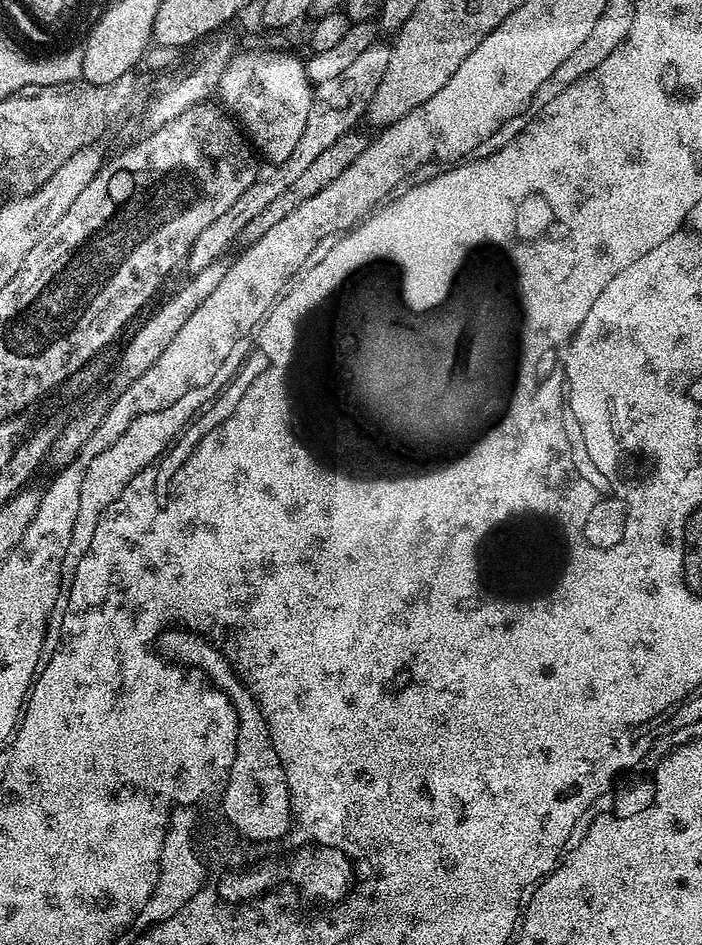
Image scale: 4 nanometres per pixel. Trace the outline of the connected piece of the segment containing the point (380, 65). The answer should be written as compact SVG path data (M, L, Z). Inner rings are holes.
M377 42L366 46L366 50L357 58L347 70L342 70L338 78L330 78L327 82L315 85L310 114L307 115L306 126L303 127L302 138L298 146L290 153L290 158L281 164L269 167L269 172L261 171L254 182L246 189L237 200L224 211L219 218L214 218L210 226L202 229L202 234L194 238L194 246L190 246L186 268L189 273L196 273L225 257L228 247L237 239L241 239L247 223L252 222L278 194L282 194L294 186L300 177L316 159L323 154L333 142L338 142L342 134L353 131L359 120L365 119L368 104L374 98L374 90L378 90L378 82L382 82L382 74L386 74L386 66L390 66L392 57L391 47L387 43Z

